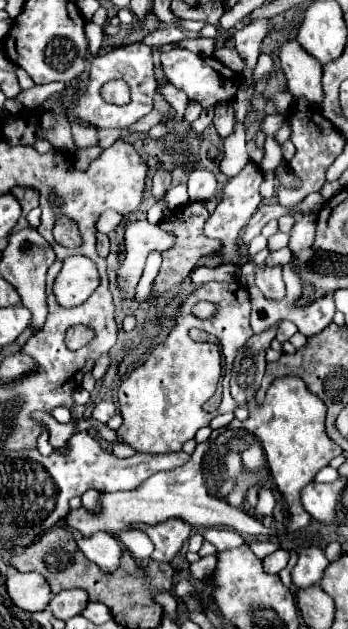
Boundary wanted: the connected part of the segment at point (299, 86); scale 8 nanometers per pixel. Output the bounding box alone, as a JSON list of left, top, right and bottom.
[280,41,322,103]

